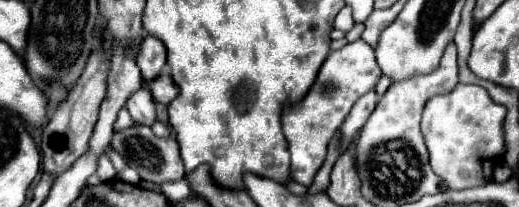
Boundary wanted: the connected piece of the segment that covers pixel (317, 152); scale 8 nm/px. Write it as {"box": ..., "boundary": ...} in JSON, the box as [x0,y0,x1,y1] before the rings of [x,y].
{"box":[282,40,382,186],"boundary":[[[364,40],[346,44],[344,48],[330,52],[324,64],[320,66],[314,84],[296,104],[290,104],[282,112],[282,126],[290,148],[290,174],[296,182],[310,186],[312,178],[324,162],[324,148],[328,148],[330,138],[336,134],[344,118],[348,116],[354,102],[366,92],[374,90],[382,72],[374,60],[374,48]]]}

